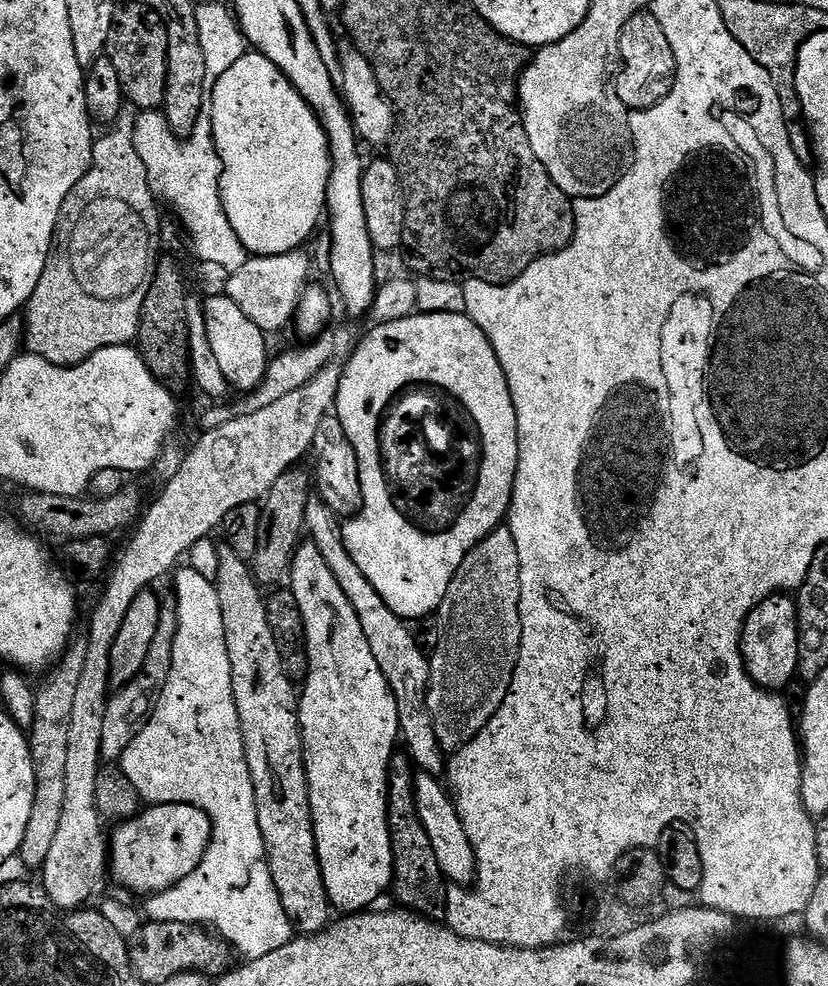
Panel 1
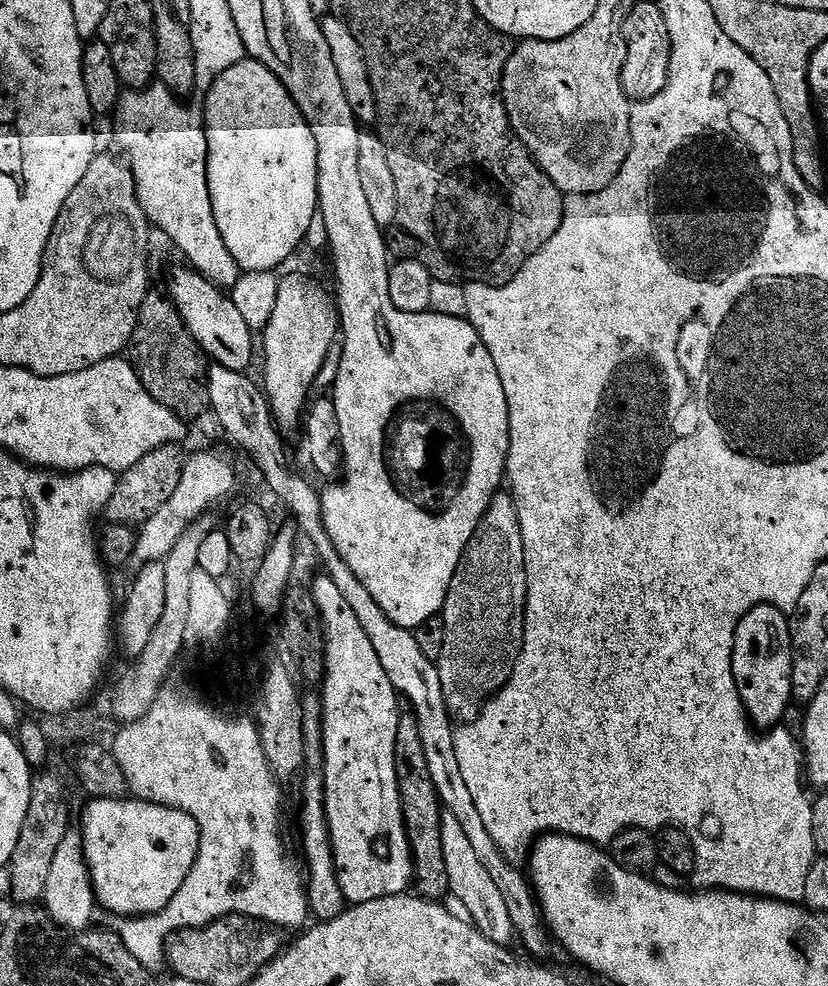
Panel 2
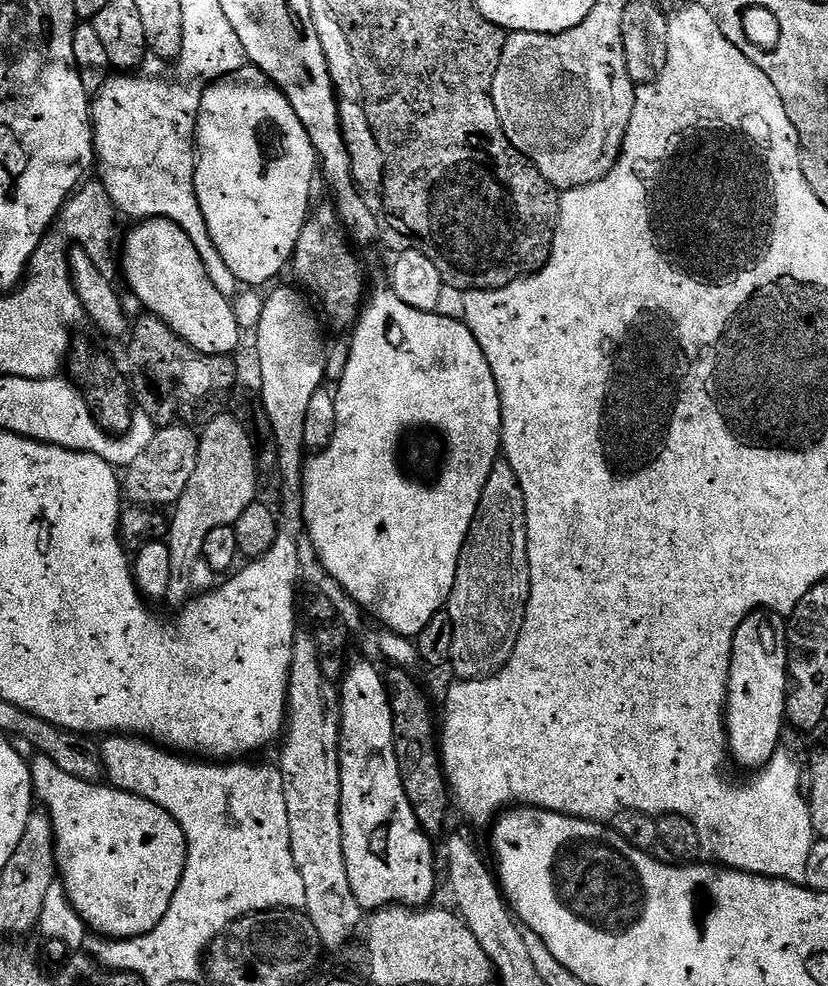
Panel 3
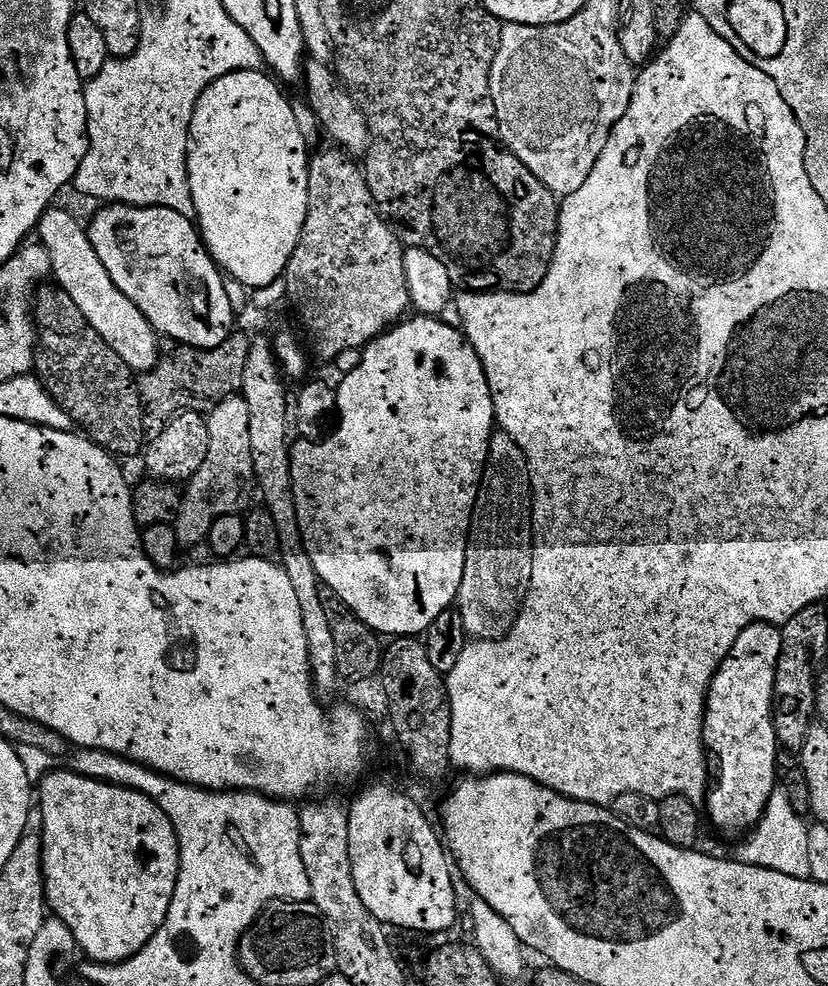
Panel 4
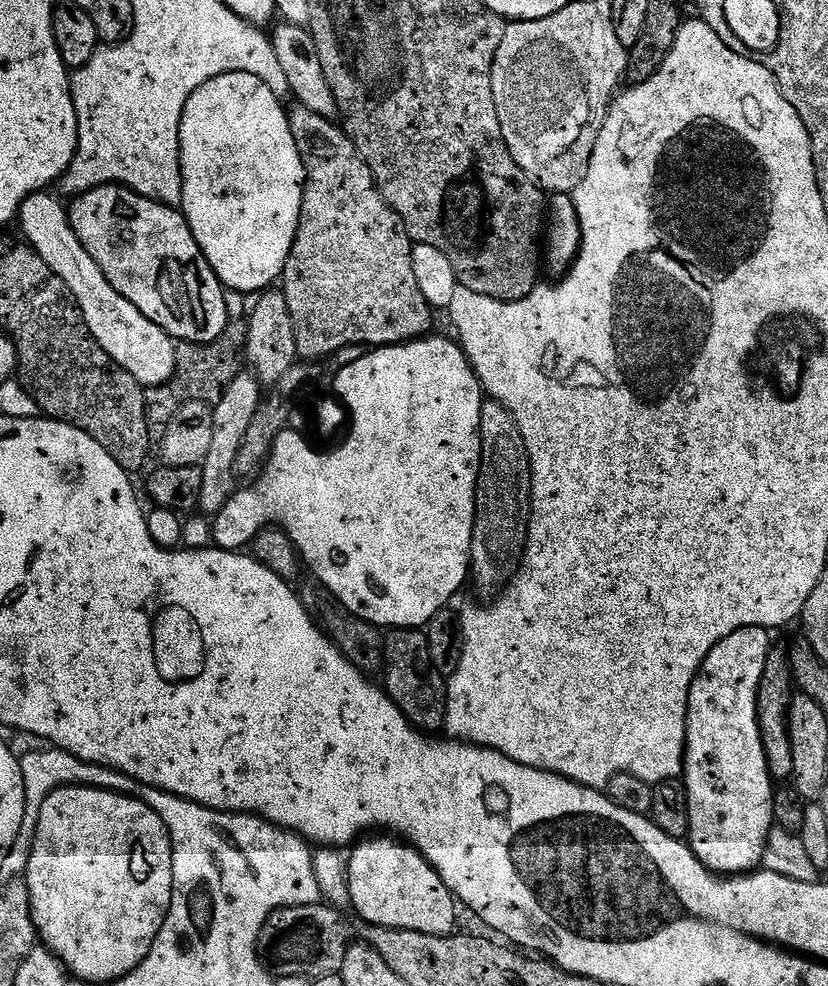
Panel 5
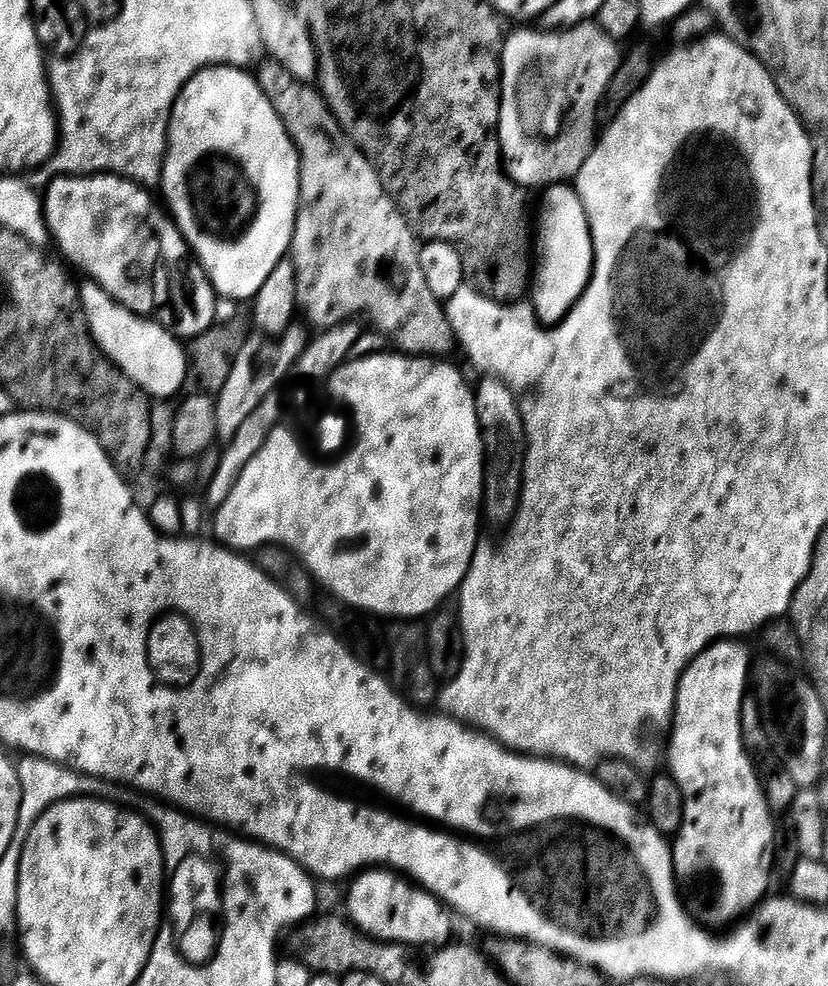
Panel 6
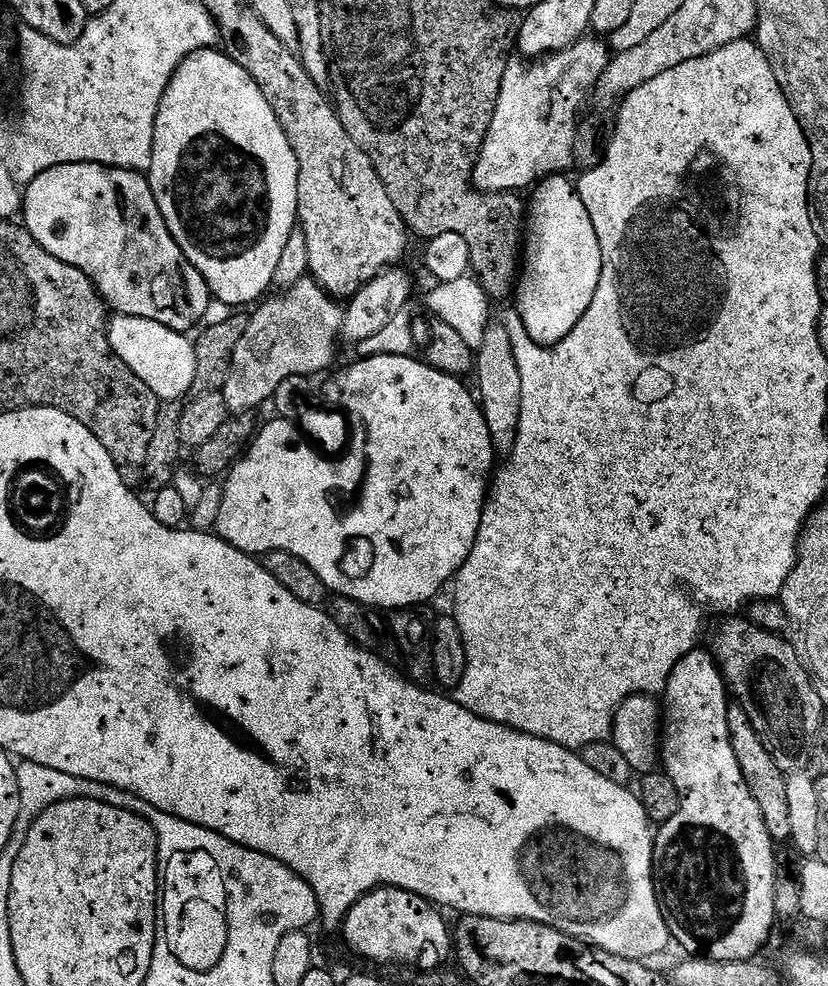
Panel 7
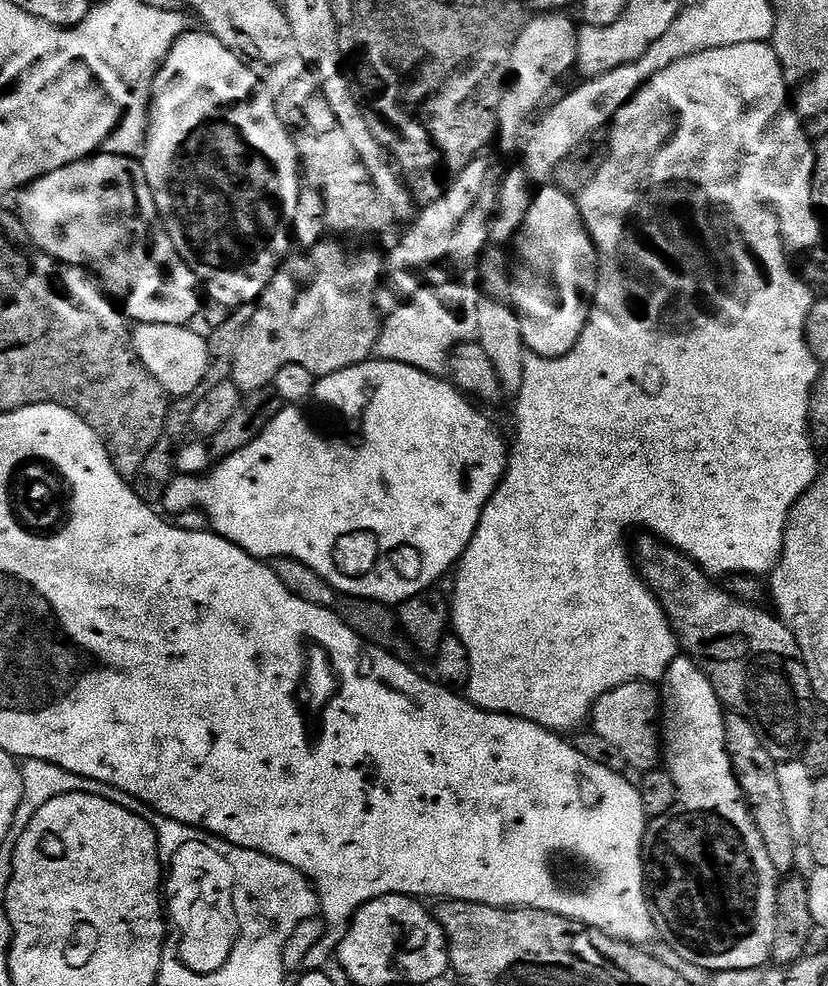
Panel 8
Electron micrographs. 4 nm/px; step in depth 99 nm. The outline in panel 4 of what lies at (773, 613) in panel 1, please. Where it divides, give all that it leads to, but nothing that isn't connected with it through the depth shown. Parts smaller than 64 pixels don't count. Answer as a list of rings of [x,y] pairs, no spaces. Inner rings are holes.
[[[777,625],[746,626],[708,687],[704,707],[704,746],[710,769],[706,816],[712,819],[714,827],[724,832],[743,833],[755,828],[778,788],[772,682],[782,640]]]

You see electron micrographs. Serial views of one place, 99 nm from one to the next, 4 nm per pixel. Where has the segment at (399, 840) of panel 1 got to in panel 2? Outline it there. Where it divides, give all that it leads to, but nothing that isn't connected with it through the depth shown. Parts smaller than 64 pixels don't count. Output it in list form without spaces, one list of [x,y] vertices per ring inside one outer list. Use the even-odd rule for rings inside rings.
[[[411,711],[400,713],[398,738],[394,746],[394,766],[398,774],[398,790],[404,811],[404,825],[412,851],[412,875],[414,888],[426,900],[443,901],[449,895],[450,877],[446,875],[446,861],[442,855],[442,814],[440,795],[430,778],[430,766],[422,750],[422,737],[418,734],[418,722]]]

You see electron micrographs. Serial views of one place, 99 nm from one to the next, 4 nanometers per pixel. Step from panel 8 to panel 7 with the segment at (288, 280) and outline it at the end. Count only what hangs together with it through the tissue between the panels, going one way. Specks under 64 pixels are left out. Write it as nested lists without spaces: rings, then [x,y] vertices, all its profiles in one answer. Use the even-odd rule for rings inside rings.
[[[311,278],[300,280],[279,294],[281,296],[269,295],[255,309],[257,312],[251,313],[249,326],[234,350],[233,364],[223,389],[229,413],[259,409],[259,404],[267,400],[269,403],[275,397],[278,386],[282,386],[286,378],[315,378],[336,360],[336,343],[341,343],[345,316],[341,301],[329,296],[326,289]]]

